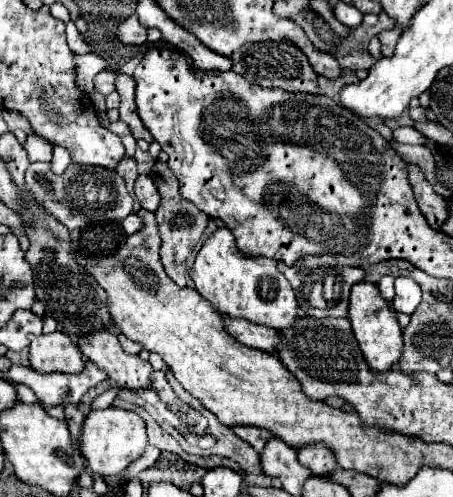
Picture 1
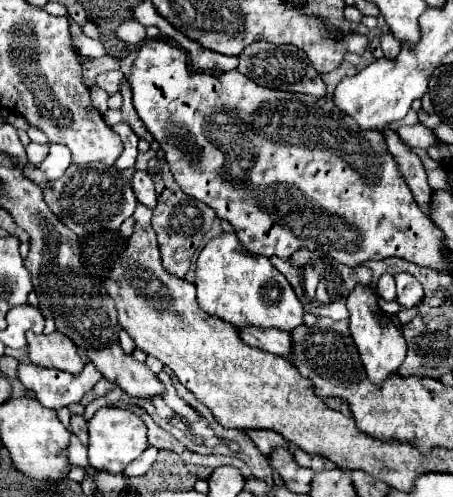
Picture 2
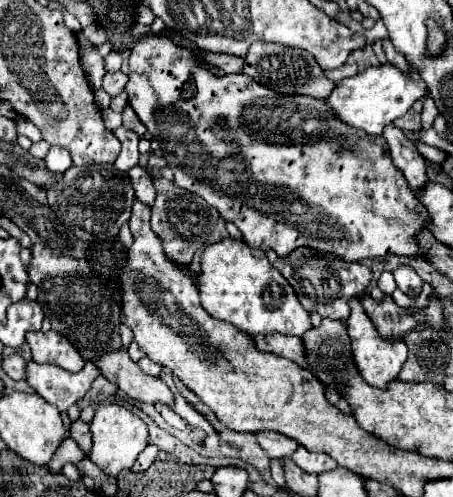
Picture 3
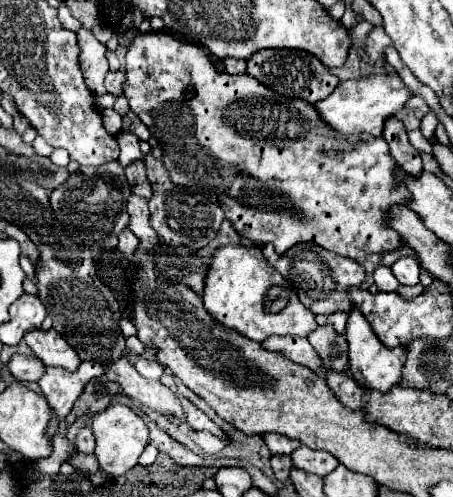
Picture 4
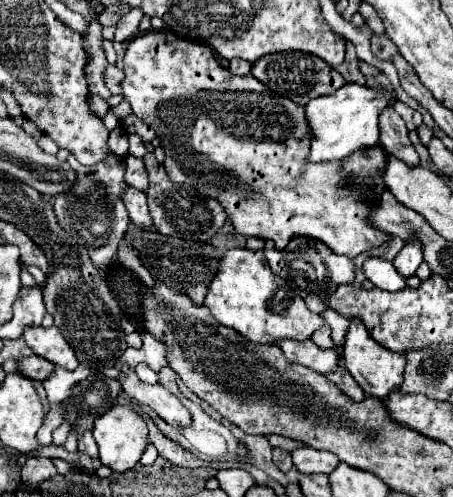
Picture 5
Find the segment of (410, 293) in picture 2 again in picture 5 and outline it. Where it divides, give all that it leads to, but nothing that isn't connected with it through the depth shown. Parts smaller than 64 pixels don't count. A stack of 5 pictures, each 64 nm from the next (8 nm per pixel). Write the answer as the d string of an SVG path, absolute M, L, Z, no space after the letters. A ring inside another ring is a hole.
M408 242L404 248L402 248L402 252L394 258L394 268L398 270L398 274L402 276L402 278L410 278L410 276L414 276L416 274L416 270L418 270L418 266L420 266L420 262L422 262L422 248L420 248L420 244L416 242Z

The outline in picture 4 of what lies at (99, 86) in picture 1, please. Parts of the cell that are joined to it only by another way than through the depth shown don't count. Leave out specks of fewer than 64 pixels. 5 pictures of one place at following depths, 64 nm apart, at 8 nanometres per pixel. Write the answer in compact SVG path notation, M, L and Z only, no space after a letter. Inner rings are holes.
M118 70L118 72L108 72L104 86L106 86L106 90L108 90L110 94L120 96L120 94L122 94L122 86L124 86L124 82L126 82L126 76L124 76L124 72Z

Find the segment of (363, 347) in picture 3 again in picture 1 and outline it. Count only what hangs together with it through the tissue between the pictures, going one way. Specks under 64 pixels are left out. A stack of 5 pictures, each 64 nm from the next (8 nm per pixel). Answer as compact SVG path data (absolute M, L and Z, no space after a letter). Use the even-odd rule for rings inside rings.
M362 280L360 284L352 286L348 318L352 322L352 330L354 330L354 336L360 344L360 350L362 350L368 366L374 368L374 372L384 372L400 360L402 348L404 348L400 324L398 324L396 314L392 312L390 302L382 298L382 294L374 282Z

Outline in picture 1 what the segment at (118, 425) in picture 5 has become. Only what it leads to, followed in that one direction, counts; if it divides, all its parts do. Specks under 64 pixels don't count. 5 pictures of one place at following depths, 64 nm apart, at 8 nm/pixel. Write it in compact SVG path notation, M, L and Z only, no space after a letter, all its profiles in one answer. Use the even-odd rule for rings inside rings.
M106 408L106 410L92 410L84 418L84 428L78 436L78 446L84 458L88 460L88 466L96 474L118 474L128 464L132 464L136 458L142 456L146 448L146 426L144 420L128 410L122 408Z

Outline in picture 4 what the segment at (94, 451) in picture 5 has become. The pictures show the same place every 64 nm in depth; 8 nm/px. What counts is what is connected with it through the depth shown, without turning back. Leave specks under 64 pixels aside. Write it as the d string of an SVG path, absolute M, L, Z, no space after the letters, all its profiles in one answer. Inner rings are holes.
M84 426L76 434L76 448L82 454L92 454L94 452L94 436L92 436L92 428L90 426Z

